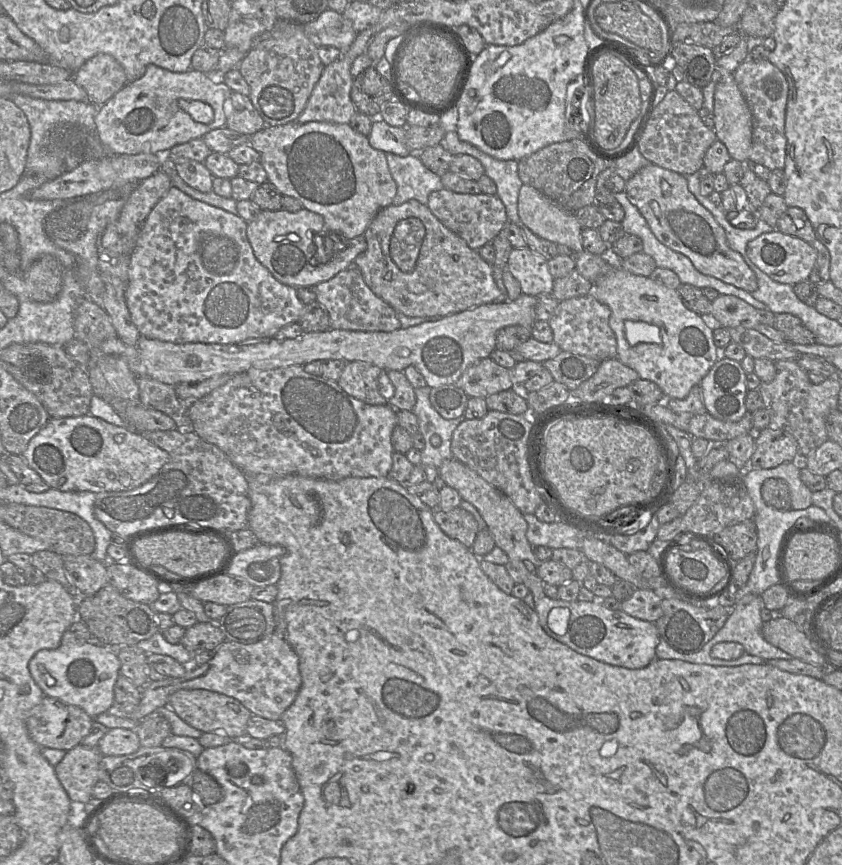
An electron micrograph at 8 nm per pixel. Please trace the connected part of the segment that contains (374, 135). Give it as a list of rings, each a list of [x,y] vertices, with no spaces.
[[[381,116],[372,119],[372,128],[370,134],[367,136],[369,144],[377,149],[392,154],[396,154],[398,156],[407,156],[409,154],[418,154],[418,153],[410,153],[405,145],[405,135],[406,135],[406,127],[395,127],[387,124]]]

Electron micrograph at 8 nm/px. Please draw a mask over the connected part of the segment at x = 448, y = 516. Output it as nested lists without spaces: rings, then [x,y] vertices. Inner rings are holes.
[[[460,506],[446,512],[438,509],[433,511],[434,520],[440,529],[448,537],[471,549],[479,531],[474,516]]]

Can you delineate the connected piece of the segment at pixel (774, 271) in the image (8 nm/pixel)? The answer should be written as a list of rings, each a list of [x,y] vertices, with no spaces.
[[[778,230],[761,234],[749,241],[746,252],[758,268],[774,281],[784,284],[794,285],[809,280],[816,262],[816,249],[812,243]]]

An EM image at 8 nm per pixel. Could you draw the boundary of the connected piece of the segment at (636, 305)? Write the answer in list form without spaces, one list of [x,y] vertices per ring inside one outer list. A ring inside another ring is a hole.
[[[616,266],[593,284],[594,297],[611,310],[609,326],[617,342],[617,359],[635,370],[641,379],[657,384],[666,399],[683,399],[691,389],[699,385],[715,362],[720,352],[713,338],[713,324],[689,310],[682,301],[677,289],[657,283],[650,277],[632,274]]]

